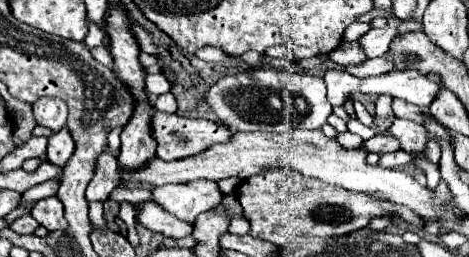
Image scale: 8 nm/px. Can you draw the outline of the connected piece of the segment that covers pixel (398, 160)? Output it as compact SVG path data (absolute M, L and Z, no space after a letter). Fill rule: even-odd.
M406 151L386 153L386 155L382 155L380 165L384 165L384 167L402 167L402 165L406 165L406 163L414 161L414 157L416 157L414 153L406 153Z

